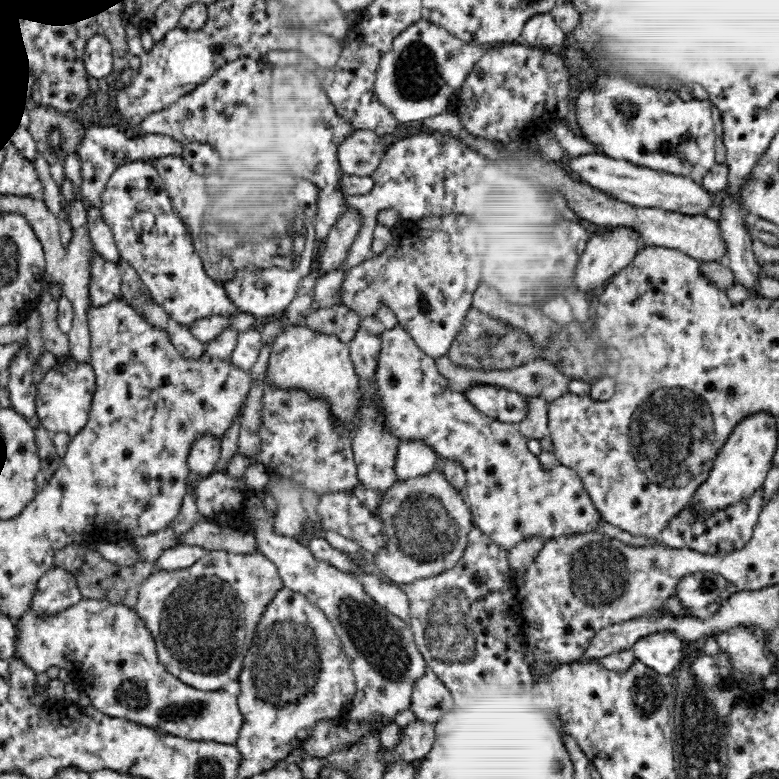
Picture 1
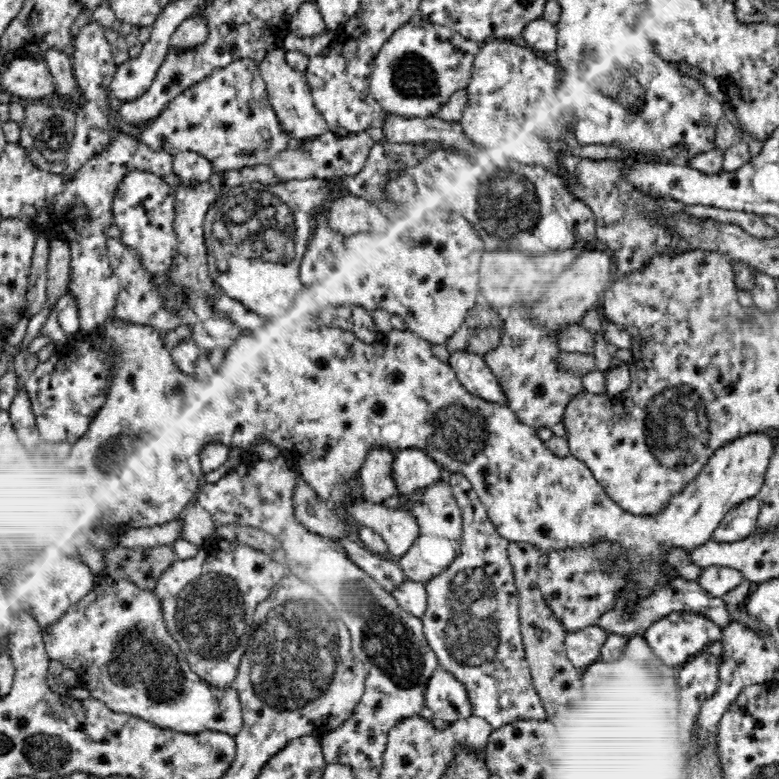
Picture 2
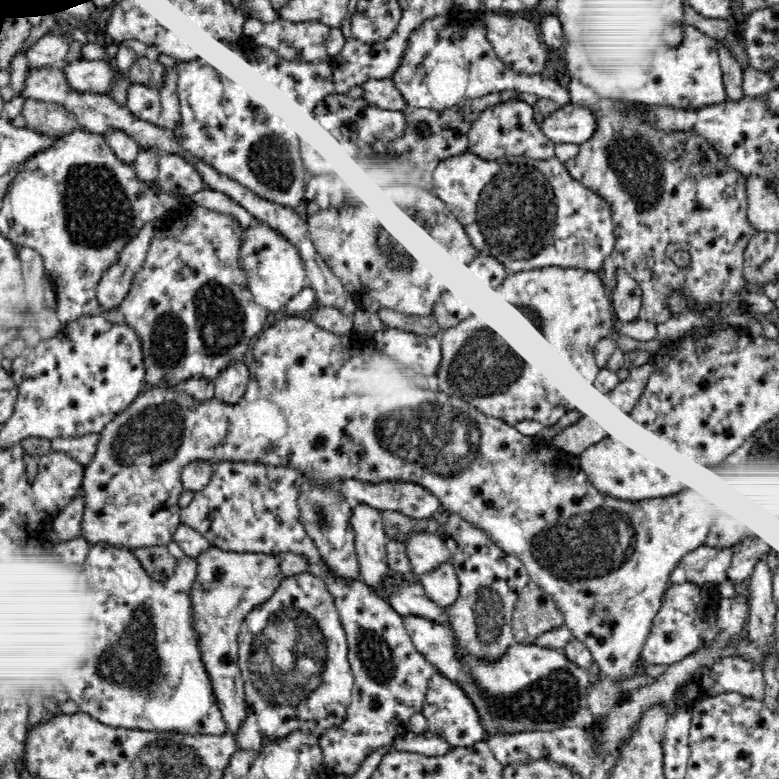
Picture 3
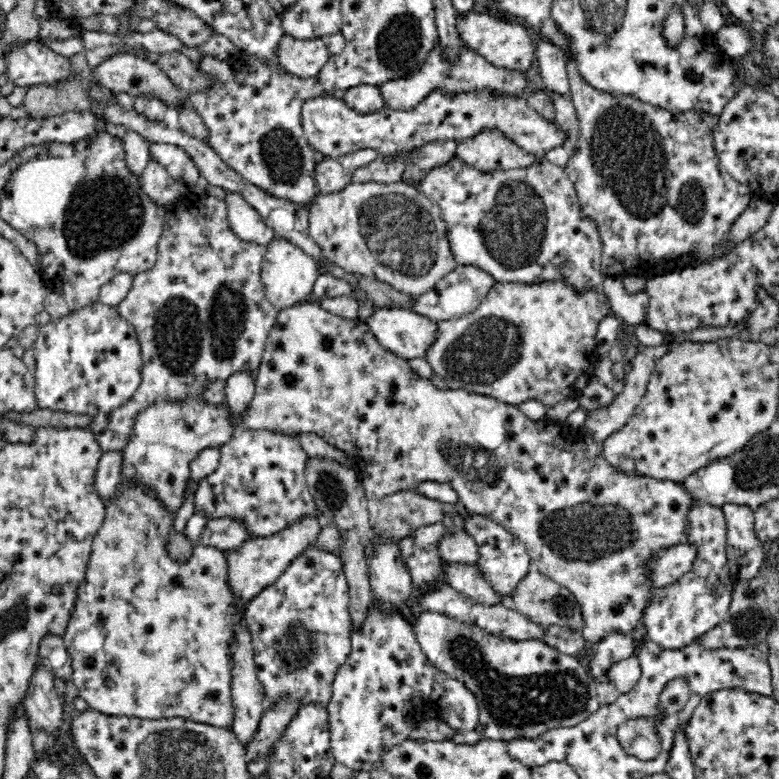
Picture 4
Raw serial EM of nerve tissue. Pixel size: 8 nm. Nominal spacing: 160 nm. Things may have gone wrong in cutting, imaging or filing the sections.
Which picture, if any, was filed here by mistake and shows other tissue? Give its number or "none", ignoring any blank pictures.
none

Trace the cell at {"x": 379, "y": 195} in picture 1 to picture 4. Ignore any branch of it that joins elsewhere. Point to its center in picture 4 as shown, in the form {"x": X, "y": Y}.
{"x": 524, "y": 226}

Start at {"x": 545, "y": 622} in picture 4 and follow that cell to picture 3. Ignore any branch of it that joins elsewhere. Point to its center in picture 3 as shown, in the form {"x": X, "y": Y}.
{"x": 536, "y": 612}

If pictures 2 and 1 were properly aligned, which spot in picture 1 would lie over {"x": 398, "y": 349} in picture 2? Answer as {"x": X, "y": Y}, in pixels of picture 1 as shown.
{"x": 393, "y": 354}

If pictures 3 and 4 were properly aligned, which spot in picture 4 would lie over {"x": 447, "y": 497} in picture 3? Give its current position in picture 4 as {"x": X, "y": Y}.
{"x": 456, "y": 486}

